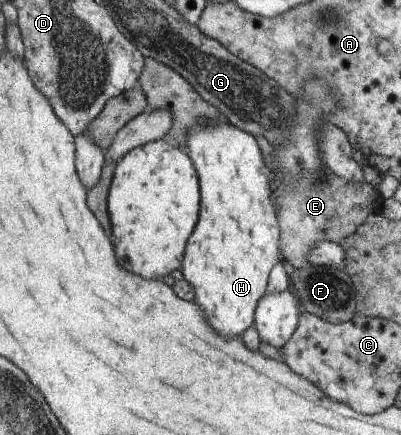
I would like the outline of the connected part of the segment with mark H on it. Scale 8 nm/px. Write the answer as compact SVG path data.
M228 120L215 125L196 125L190 133L187 134L187 146L183 149L190 156L195 163L196 170L199 174L201 184L201 212L199 214L199 224L195 228L195 233L189 238L187 244L185 259L180 270L184 278L196 289L196 301L211 322L211 325L224 336L232 334L232 336L244 334L252 325L255 324L255 314L260 300L268 293L269 281L271 272L275 266L280 263L280 249L281 249L281 224L278 222L277 212L274 212L274 204L272 204L275 192L270 192L270 168L264 160L264 154L260 150L260 144L256 140L256 135L250 134L236 125L233 125Z

